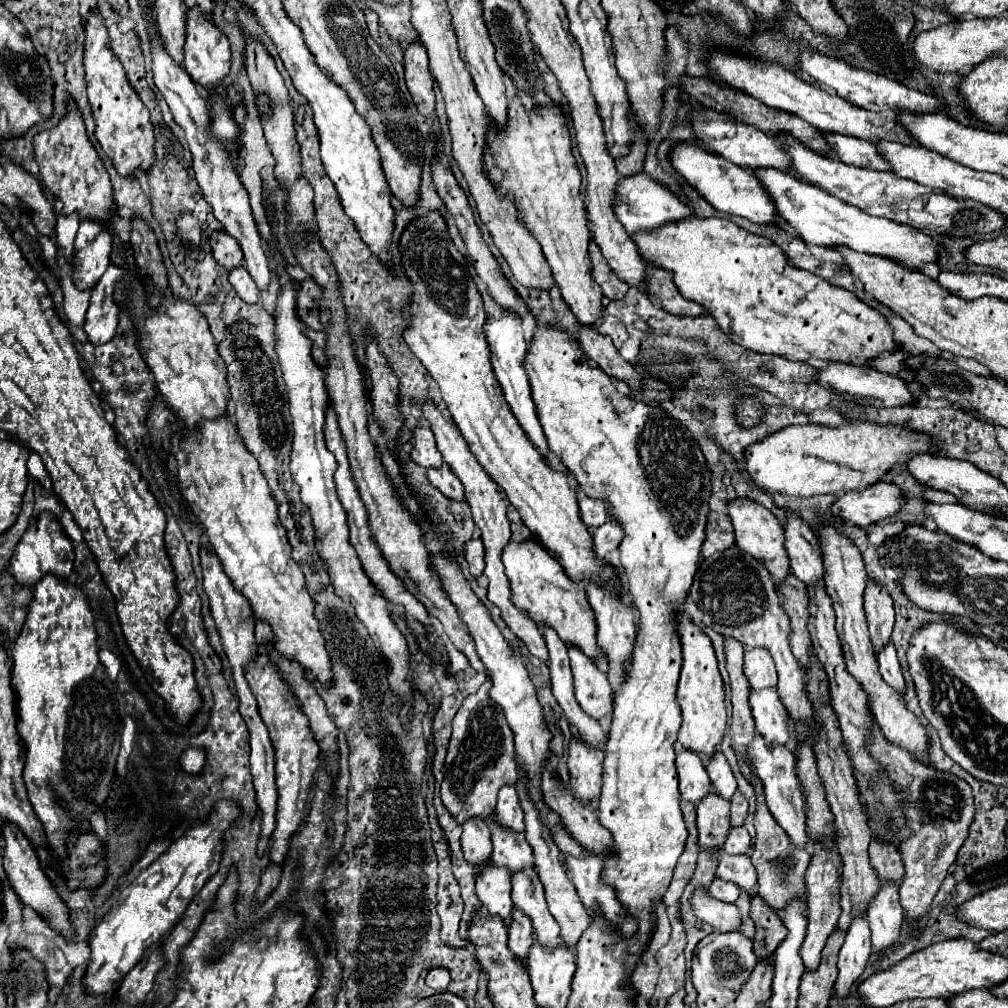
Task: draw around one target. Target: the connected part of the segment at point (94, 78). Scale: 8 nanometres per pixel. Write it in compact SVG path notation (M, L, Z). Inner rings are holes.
M90 12L84 24L84 68L88 82L88 98L96 122L96 138L106 156L110 156L116 172L126 178L134 178L136 172L148 172L154 164L154 128L146 106L130 86L122 62L108 48L108 30L98 12Z

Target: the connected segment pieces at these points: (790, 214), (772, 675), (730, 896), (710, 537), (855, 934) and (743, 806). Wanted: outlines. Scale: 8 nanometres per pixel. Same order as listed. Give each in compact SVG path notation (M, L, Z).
M754 172L762 184L768 188L768 194L772 200L776 200L776 208L780 208L780 216L798 230L800 238L806 244L824 246L824 248L838 248L846 246L856 252L884 256L908 270L920 270L928 262L936 262L940 258L940 244L924 234L922 230L916 230L908 224L898 224L888 218L870 216L864 210L846 204L838 200L836 196L800 182L794 176L784 176L784 172Z
M752 648L744 652L744 676L752 688L774 688L778 684L774 660L766 648Z
M716 878L708 890L708 894L720 902L726 902L726 904L734 904L740 896L740 888L736 888L736 884L728 884L720 878Z
M710 512L706 522L706 540L702 546L702 556L708 558L714 552L722 552L734 546L734 528L726 512Z
M858 916L852 920L850 930L846 934L844 946L840 950L840 960L838 960L838 978L834 984L834 994L838 998L848 998L850 988L854 982L862 976L868 958L872 952L870 944L870 928L864 916Z
M736 792L730 800L730 822L732 822L732 826L744 824L746 816L748 816L748 802L740 792Z

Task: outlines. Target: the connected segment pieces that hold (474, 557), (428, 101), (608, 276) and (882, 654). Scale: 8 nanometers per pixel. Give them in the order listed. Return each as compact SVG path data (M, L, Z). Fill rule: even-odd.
M476 538L476 540L470 540L466 544L466 552L464 552L466 560L468 560L468 566L470 566L470 574L474 578L482 576L484 572L484 546L482 546L482 540Z
M416 40L404 48L404 70L406 86L414 98L414 104L420 114L434 114L434 80L428 70L426 48Z
M590 242L590 248L588 248L588 254L590 254L590 260L592 260L592 278L598 282L598 286L602 288L604 296L610 298L610 300L622 300L628 292L628 284L624 284L608 266L606 266L606 260L600 252L600 248Z
M888 642L882 646L882 650L878 652L878 664L880 664L880 674L884 676L884 680L896 688L900 694L904 694L904 676L900 672L900 664L896 658L896 650L894 644Z

